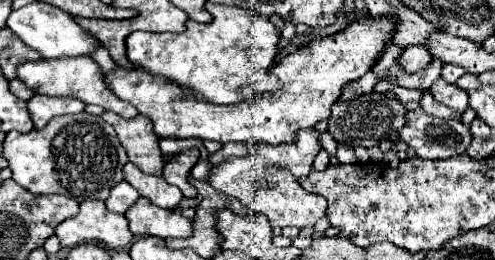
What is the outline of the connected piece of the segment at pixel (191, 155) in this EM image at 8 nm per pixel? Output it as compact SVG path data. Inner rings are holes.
M189 149L183 151L179 155L173 157L173 161L169 161L163 169L163 179L169 185L175 185L181 189L181 193L189 199L197 197L197 191L193 189L193 185L189 183L189 173L193 169L193 165L199 161L199 151L197 149Z

